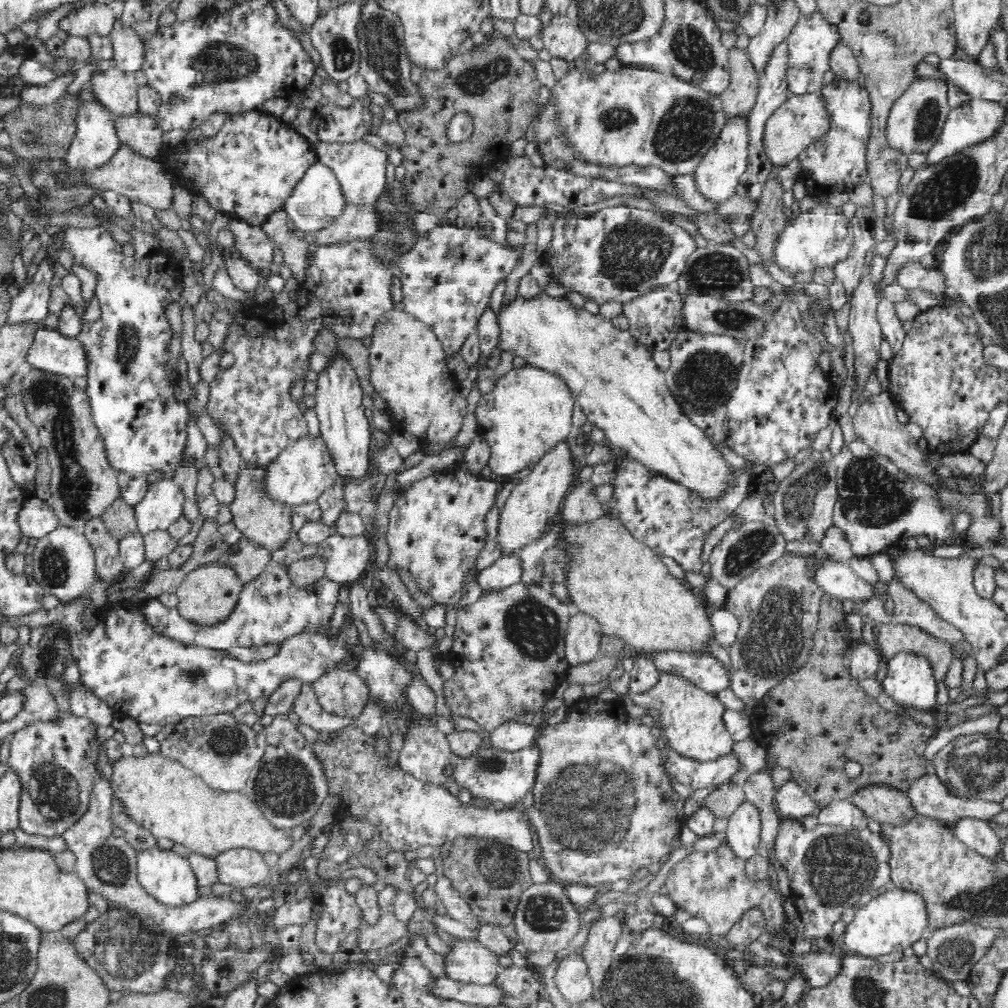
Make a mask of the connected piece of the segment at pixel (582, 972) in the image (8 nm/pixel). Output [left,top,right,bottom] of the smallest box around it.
[554,951,596,1004]

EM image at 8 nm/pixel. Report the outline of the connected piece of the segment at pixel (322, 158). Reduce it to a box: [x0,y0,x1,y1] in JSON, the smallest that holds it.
[316,141,389,205]

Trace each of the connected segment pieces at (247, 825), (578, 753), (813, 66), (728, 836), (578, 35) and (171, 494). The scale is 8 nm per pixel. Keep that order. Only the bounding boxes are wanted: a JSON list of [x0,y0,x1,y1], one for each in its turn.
[[111,754,297,859],[524,694,687,888],[785,9,843,94],[723,799,762,860],[541,16,590,62],[134,479,183,532]]

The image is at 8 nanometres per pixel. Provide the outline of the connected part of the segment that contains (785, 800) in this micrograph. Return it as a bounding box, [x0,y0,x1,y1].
[775,783,822,820]

